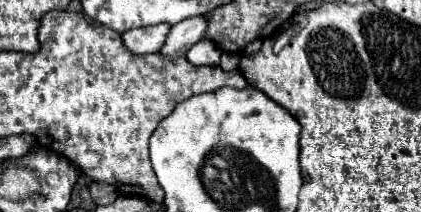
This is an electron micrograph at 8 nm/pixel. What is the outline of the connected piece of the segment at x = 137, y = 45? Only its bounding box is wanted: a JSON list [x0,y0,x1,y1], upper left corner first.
[121,26,169,54]

